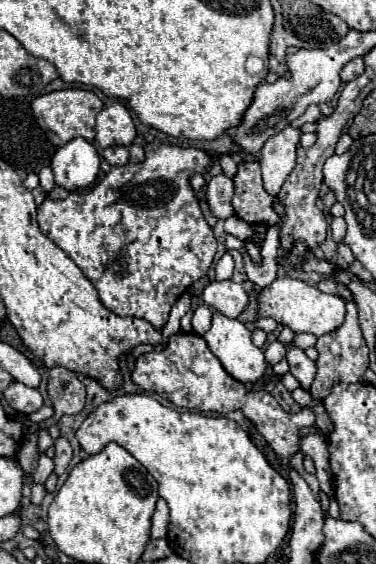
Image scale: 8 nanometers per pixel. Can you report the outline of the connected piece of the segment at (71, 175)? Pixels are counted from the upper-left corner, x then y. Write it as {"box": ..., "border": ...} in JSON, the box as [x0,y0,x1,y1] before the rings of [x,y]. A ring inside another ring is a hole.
{"box":[50,137,100,193],"border":[[[76,137],[56,151],[50,167],[54,171],[56,185],[74,193],[94,185],[100,173],[100,157],[92,143]]]}

